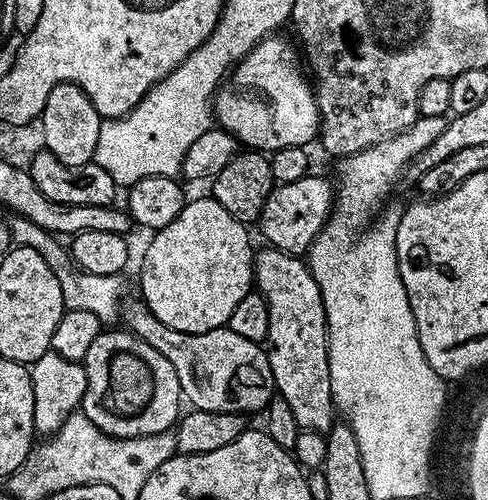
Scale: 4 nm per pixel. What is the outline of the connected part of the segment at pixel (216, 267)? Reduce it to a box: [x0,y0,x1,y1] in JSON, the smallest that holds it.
[139,196,256,333]

